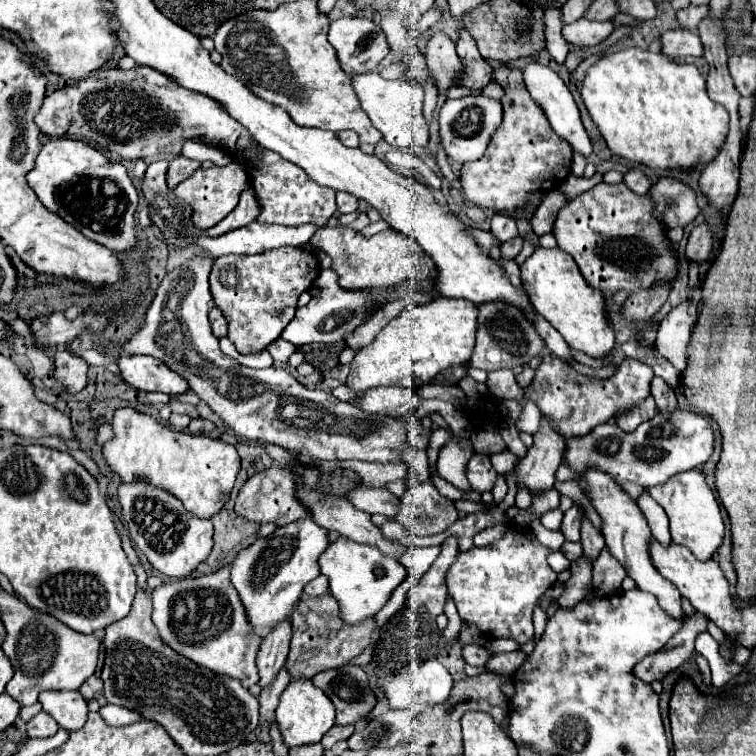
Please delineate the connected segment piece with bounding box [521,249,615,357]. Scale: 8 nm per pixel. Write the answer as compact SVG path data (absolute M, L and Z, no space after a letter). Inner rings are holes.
M535 249L521 265L521 281L535 311L563 335L569 347L585 351L591 357L605 357L613 349L615 335L607 325L605 299L599 291L587 287L569 253L561 249Z

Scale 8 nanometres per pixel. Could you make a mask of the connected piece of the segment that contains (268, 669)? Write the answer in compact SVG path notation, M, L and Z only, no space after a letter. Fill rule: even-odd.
M289 619L277 623L277 627L273 627L273 631L263 639L259 655L257 655L261 687L269 685L275 679L277 671L285 665L287 653L289 653L289 641L291 641L291 621Z

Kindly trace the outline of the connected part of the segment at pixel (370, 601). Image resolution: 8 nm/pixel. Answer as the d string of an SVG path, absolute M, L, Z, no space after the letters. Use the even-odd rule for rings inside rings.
M343 537L327 547L319 557L319 565L321 573L329 579L331 595L339 603L339 617L345 625L359 625L361 621L375 617L405 579L405 567L399 561L381 555L375 547L359 545Z

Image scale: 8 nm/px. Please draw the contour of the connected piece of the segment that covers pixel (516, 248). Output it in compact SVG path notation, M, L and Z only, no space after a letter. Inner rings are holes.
M515 237L515 239L511 239L511 241L501 243L501 261L497 261L497 263L503 265L503 261L515 259L515 257L519 255L521 247L523 247L523 239L521 239L521 237Z

